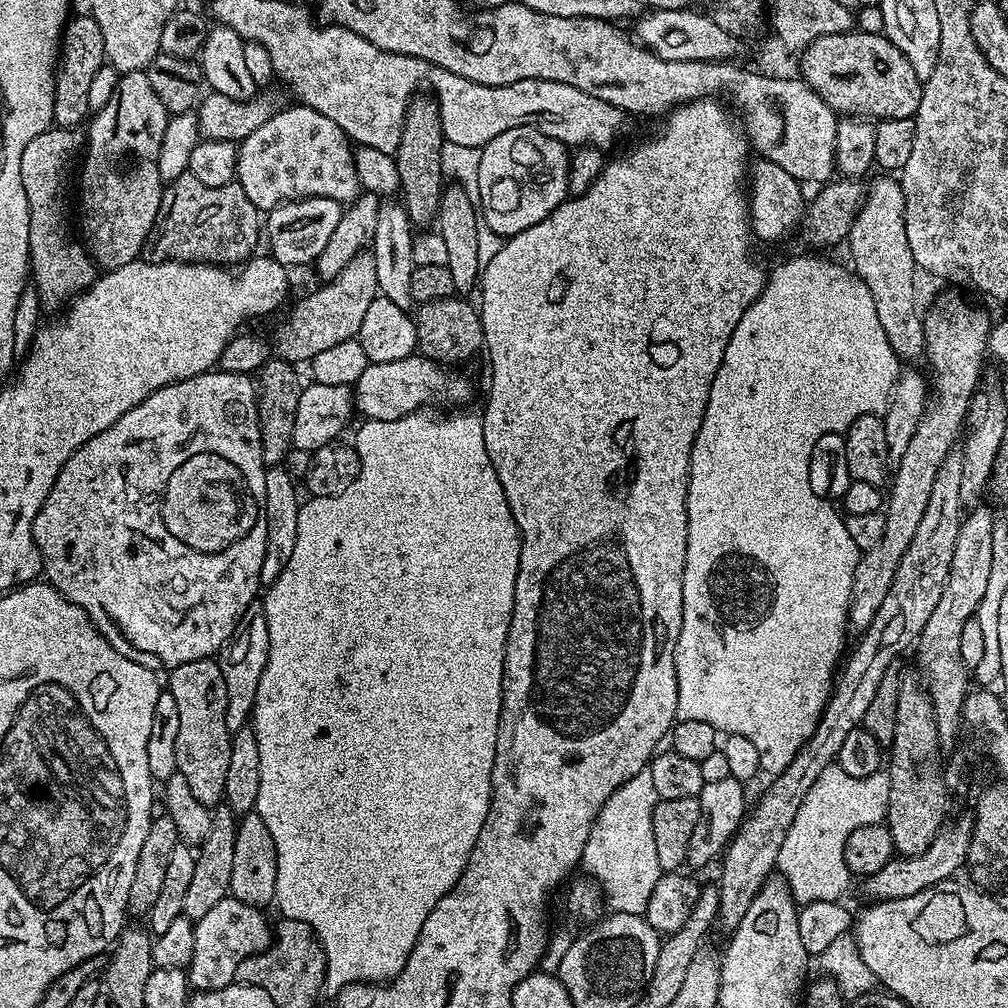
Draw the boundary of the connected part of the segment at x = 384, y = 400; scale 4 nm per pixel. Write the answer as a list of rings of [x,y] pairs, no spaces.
[[[413,354],[406,358],[398,358],[398,362],[369,363],[366,370],[362,370],[362,378],[354,386],[355,411],[361,417],[369,420],[397,420],[408,415],[409,412],[421,411],[422,406],[440,406],[445,400],[448,406],[460,406],[463,400],[472,396],[472,384],[460,373],[460,370],[449,370],[445,365],[435,364],[432,360],[419,354]]]

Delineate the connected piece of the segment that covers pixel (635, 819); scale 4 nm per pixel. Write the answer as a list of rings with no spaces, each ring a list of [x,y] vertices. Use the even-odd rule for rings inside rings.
[[[647,770],[639,772],[634,778],[630,778],[602,806],[596,823],[590,830],[590,838],[584,847],[584,859],[582,868],[587,875],[598,885],[607,907],[612,912],[634,912],[643,914],[650,902],[650,894],[654,894],[654,886],[658,886],[661,878],[661,870],[658,866],[658,849],[654,846],[654,806],[658,797],[654,786],[650,782],[650,774]]]

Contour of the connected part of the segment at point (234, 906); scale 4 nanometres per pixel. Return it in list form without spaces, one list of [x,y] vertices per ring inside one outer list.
[[[230,894],[224,896],[202,918],[195,921],[194,958],[187,966],[189,985],[196,992],[218,990],[233,983],[240,963],[254,954],[267,950],[274,935],[265,913],[246,902],[238,902]]]

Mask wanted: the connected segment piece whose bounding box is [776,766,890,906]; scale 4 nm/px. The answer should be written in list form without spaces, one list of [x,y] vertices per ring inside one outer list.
[[[833,766],[828,769],[828,800],[806,798],[802,806],[798,806],[798,814],[794,814],[794,822],[786,834],[786,842],[782,842],[782,850],[776,859],[776,867],[788,889],[792,891],[797,905],[803,906],[810,902],[830,902],[840,900],[843,892],[848,888],[850,873],[846,866],[844,851],[846,838],[858,830],[858,826],[879,824],[887,817],[888,803],[890,802],[890,776],[887,771],[881,770],[870,774],[866,778],[854,778],[839,768]]]

